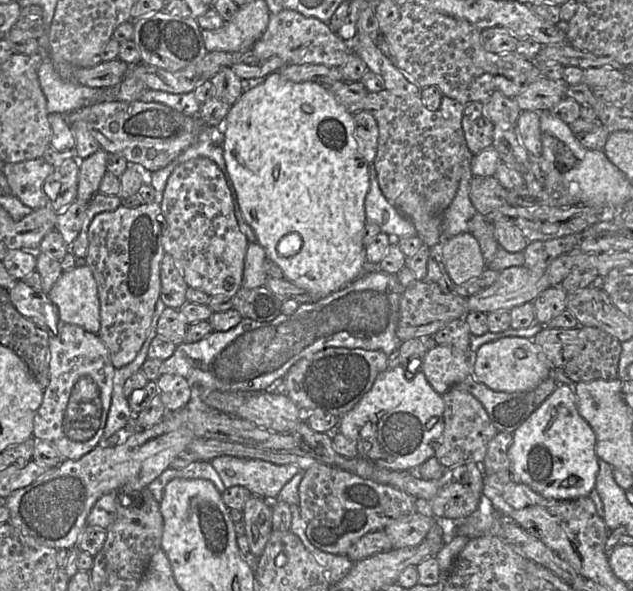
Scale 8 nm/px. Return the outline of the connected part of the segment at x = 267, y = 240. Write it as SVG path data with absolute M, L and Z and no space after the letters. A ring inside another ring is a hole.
M273 72L265 77L262 83L243 92L236 103L230 107L222 125L222 133L224 135L223 156L237 193L243 218L254 231L257 237L256 242L265 250L267 258L280 267L284 278L319 300L343 289L362 275L365 264L365 247L362 243L365 226L364 202L370 186L368 163L362 157L354 136L354 116L336 100L329 90L314 81L296 83L286 79L279 72ZM290 233L301 236L302 247L293 256L281 256L278 253L278 244L282 237Z

